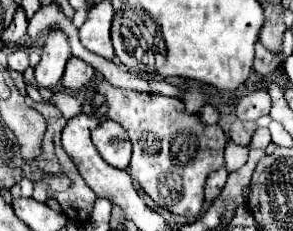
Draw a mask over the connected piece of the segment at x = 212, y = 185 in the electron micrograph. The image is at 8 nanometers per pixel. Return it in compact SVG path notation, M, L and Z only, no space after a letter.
M219 169L219 171L209 175L207 185L205 185L205 199L207 199L207 203L213 203L221 195L221 191L225 187L225 181L227 181L225 169Z

